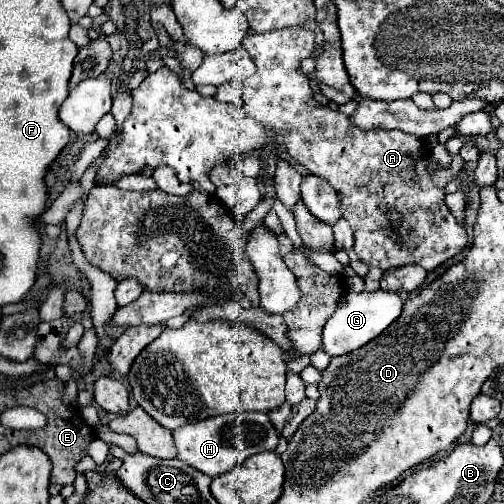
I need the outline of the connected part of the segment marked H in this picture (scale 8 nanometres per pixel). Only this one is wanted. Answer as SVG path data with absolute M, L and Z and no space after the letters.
M262 411L216 415L204 421L184 425L182 429L174 431L178 459L186 461L194 469L210 477L218 477L232 471L238 463L242 463L250 455L256 455L262 451L274 451L278 445L278 439L280 439L280 433L274 429L268 415Z

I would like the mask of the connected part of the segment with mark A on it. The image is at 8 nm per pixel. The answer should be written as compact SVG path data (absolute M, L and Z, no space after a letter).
M278 29L248 35L244 39L244 49L256 65L256 73L244 81L244 107L220 103L214 97L204 97L198 91L186 89L168 67L160 67L156 73L150 73L140 87L132 89L132 111L122 125L122 141L100 165L96 183L102 179L140 173L144 167L170 165L180 181L196 181L204 191L215 195L216 186L209 180L210 169L214 165L242 155L250 157L250 153L260 155L272 149L270 143L274 143L274 151L286 151L286 155L290 155L308 173L328 179L328 183L338 191L338 197L344 203L344 219L354 231L354 251L368 267L394 269L402 265L422 265L426 271L434 271L468 245L464 223L458 223L450 213L444 203L446 189L440 187L430 173L430 163L434 163L432 153L418 137L398 129L360 129L344 113L324 107L314 99L308 85L310 79L298 71L300 61L310 57L314 51L312 33L306 33L306 29Z

